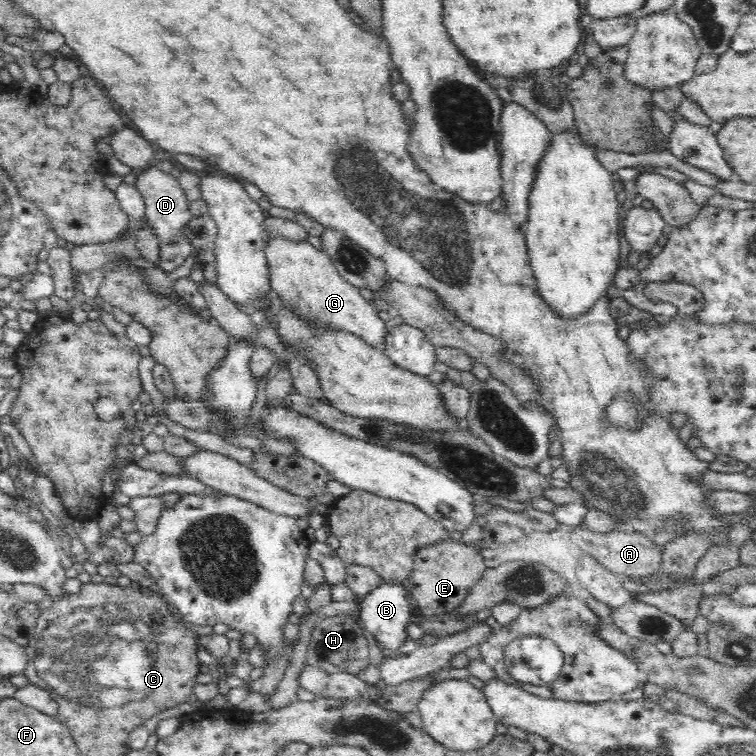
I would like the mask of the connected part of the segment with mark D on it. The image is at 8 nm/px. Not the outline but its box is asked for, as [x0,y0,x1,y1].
[134,163,193,273]

